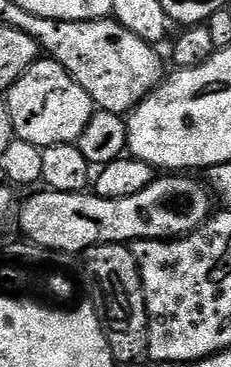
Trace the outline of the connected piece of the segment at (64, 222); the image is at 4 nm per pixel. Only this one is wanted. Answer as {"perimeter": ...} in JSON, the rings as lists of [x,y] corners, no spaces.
{"perimeter":[[[160,176],[151,182],[138,196],[126,196],[126,200],[102,200],[94,192],[71,194],[58,192],[47,188],[41,189],[41,194],[32,194],[24,203],[19,203],[20,230],[27,241],[34,246],[47,250],[57,250],[73,256],[83,255],[91,246],[101,246],[107,242],[131,244],[138,238],[183,238],[204,225],[213,213],[214,198],[209,187],[196,176]]]}

